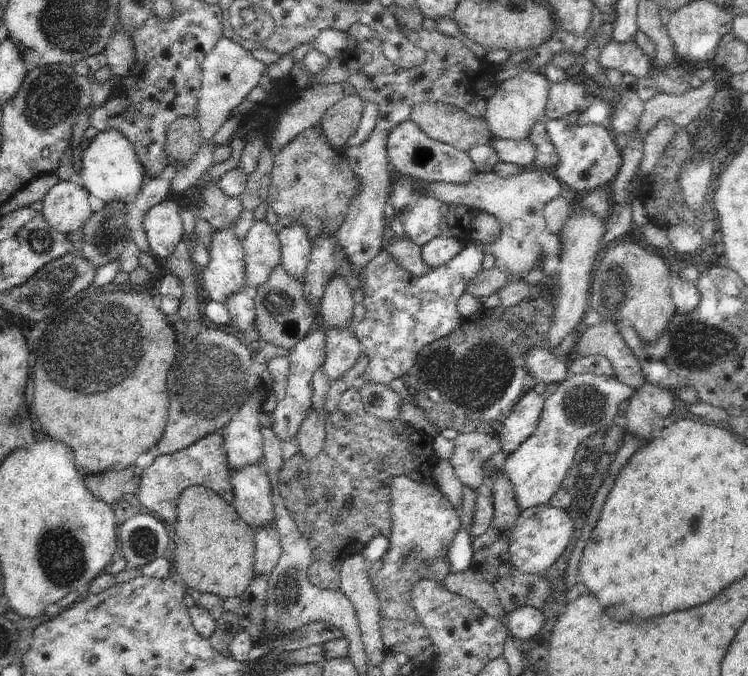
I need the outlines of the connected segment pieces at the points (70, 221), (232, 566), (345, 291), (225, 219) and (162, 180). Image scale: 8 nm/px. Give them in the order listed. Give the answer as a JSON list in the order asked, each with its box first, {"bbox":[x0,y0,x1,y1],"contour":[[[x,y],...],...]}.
[{"bbox":[42,179,92,235],"contour":[[[75,179],[70,181],[60,181],[48,190],[42,200],[42,214],[46,222],[63,235],[68,235],[72,230],[80,230],[86,221],[92,216],[92,208],[88,197],[90,193]]]},{"bbox":[174,485,255,601],"contour":[[[192,485],[179,496],[175,539],[174,570],[188,589],[198,595],[212,593],[223,601],[240,596],[254,580],[255,530],[246,524],[233,504],[204,485]]]},{"bbox":[320,275,354,330],"contour":[[[335,275],[325,288],[320,313],[328,330],[348,329],[352,324],[354,300],[343,275]]]},{"bbox":[198,180,244,229],"contour":[[[202,180],[201,195],[203,202],[198,207],[199,218],[209,222],[213,228],[231,229],[236,226],[240,214],[244,211],[240,197],[228,198],[218,188],[217,180]]]},{"bbox":[125,165,181,252],"contour":[[[166,165],[161,173],[154,177],[146,175],[145,170],[141,189],[131,200],[131,204],[125,207],[127,227],[131,230],[132,240],[139,246],[140,251],[150,252],[143,225],[145,214],[168,196],[172,178],[180,168],[181,165]]]}]

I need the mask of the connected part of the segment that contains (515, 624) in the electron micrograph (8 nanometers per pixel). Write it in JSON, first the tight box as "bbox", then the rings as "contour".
{"bbox":[508,606,546,642],"contour":[[[523,606],[508,614],[510,636],[519,642],[534,638],[546,624],[545,616],[540,609]]]}

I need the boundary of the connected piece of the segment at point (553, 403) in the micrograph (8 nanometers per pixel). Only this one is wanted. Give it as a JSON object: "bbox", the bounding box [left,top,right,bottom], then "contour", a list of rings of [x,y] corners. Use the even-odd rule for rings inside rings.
{"bbox":[504,373,634,512],"contour":[[[582,373],[568,377],[559,384],[556,392],[545,397],[536,430],[506,459],[504,474],[514,485],[521,512],[538,505],[548,505],[548,501],[561,489],[578,447],[592,434],[609,428],[618,416],[621,402],[634,394],[633,388],[621,383],[614,375]]]}

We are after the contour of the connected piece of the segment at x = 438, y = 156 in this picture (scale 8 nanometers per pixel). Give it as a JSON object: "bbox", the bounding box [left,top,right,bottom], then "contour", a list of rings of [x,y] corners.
{"bbox":[387,119,478,183],"contour":[[[408,119],[401,122],[396,128],[393,128],[388,135],[387,140],[387,155],[390,162],[390,168],[398,175],[410,175],[418,180],[424,182],[444,181],[447,183],[468,183],[476,174],[478,170],[467,151],[461,151],[454,145],[443,143],[442,141],[429,137],[414,121]]]}

